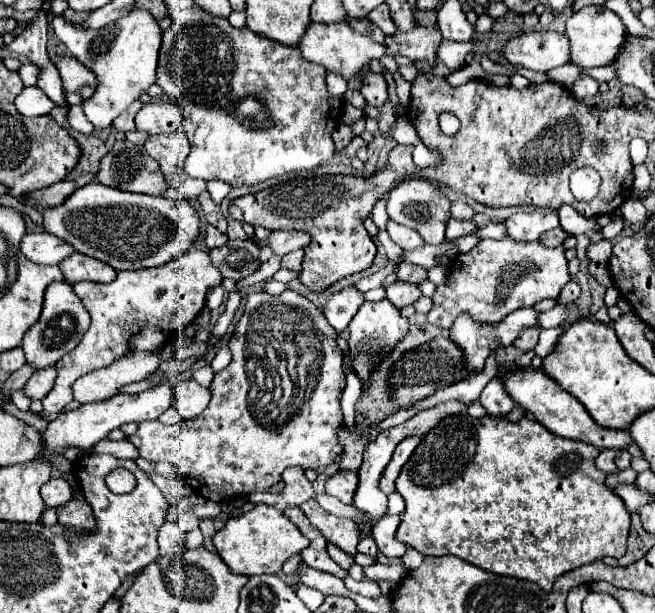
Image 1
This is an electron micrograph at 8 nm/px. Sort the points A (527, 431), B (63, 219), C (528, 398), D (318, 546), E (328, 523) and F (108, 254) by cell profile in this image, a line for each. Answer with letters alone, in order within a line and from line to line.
A
B F
C
D
E

